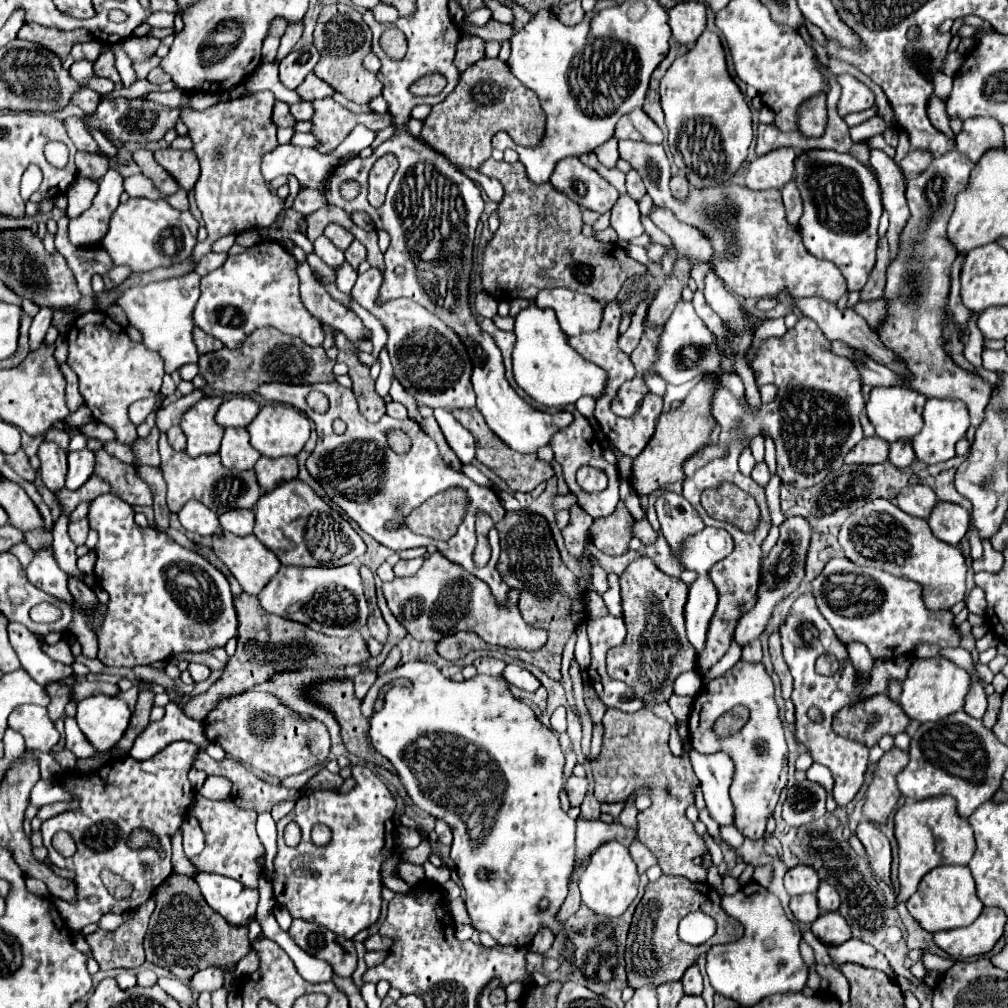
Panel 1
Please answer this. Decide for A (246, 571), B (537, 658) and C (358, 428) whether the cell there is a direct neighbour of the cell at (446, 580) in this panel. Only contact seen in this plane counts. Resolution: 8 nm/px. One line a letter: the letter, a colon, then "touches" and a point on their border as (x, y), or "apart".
A: apart
B: touches (530, 623)
C: touches (477, 577)

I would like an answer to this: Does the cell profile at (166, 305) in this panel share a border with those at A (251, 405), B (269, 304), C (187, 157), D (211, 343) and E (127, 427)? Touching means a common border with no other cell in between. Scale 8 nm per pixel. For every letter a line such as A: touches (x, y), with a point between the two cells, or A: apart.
A: apart
B: touches (196, 303)
C: apart
D: touches (194, 341)
E: touches (158, 352)

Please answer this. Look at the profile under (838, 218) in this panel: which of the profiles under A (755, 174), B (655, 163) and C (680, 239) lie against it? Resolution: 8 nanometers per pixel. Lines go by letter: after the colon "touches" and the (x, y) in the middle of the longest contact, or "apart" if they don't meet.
A: touches (794, 164)
B: touches (820, 258)
C: apart

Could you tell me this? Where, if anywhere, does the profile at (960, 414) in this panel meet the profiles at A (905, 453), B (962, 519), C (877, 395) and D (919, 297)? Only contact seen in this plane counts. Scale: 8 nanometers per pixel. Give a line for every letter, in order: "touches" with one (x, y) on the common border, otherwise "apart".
A: touches (913, 450)
B: apart
C: touches (922, 418)
D: touches (963, 403)

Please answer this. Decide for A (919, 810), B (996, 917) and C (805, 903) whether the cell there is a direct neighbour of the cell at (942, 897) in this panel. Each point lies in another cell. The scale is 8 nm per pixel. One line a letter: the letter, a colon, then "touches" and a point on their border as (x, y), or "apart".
A: touches (929, 871)
B: touches (961, 926)
C: apart

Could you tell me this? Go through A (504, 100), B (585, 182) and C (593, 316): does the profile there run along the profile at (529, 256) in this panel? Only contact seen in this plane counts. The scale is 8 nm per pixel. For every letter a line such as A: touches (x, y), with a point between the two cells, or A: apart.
A: touches (483, 162)
B: touches (565, 195)
C: touches (572, 290)

